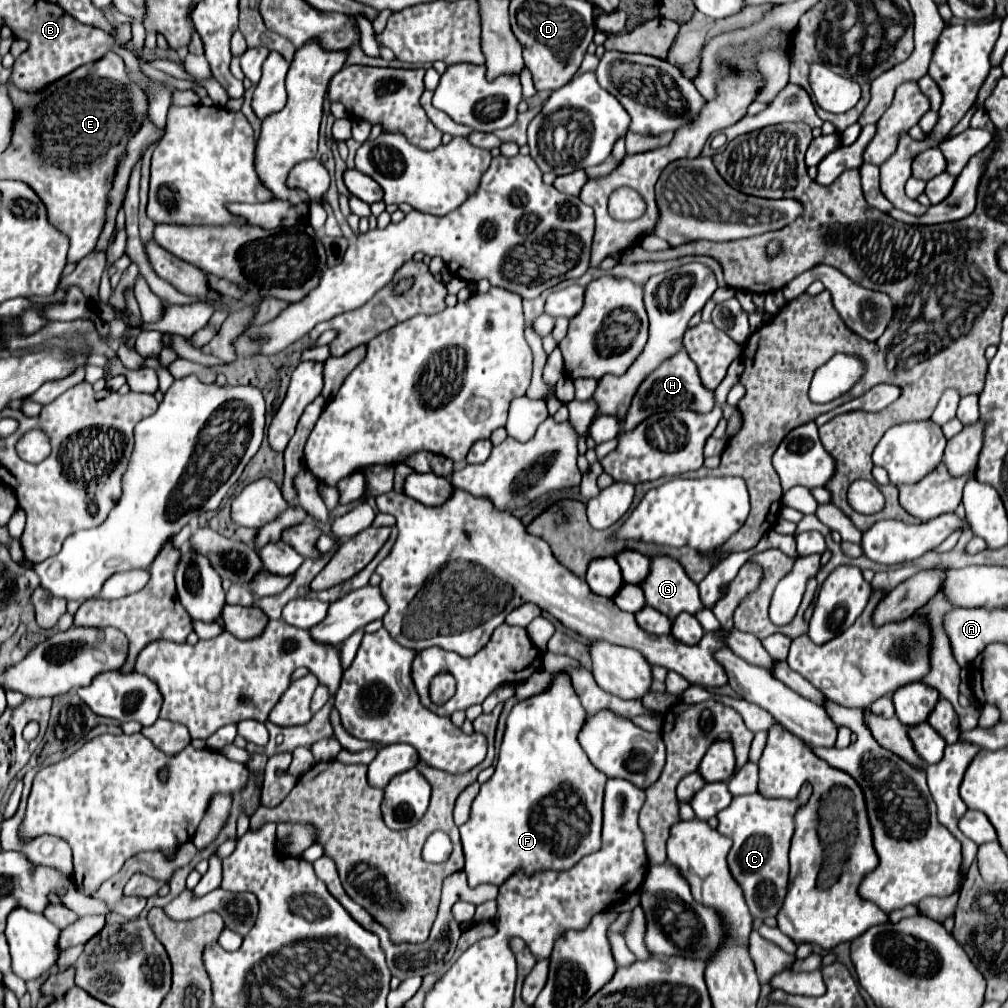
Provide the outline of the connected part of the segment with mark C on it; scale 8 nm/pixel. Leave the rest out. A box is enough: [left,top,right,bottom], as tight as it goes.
[717,793,801,917]

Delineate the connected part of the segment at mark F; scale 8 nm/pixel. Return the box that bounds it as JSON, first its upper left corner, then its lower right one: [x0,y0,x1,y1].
[461,671,607,887]

